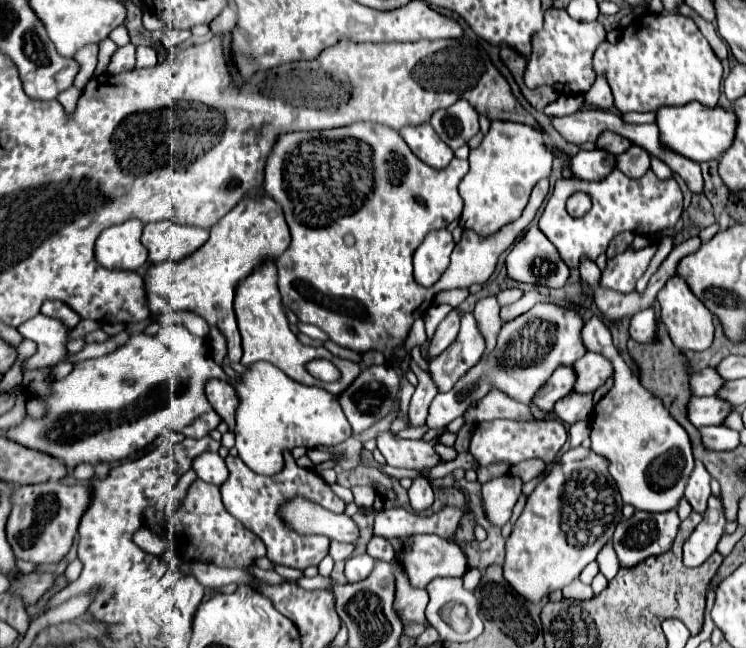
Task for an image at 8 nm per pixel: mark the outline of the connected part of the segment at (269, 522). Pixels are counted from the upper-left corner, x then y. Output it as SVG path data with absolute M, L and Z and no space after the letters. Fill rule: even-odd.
M289 450L285 452L285 468L275 476L255 474L251 468L245 466L245 462L241 458L233 458L233 456L227 456L225 464L229 470L229 478L225 480L225 484L221 484L223 504L229 514L233 514L245 528L255 532L265 542L267 558L271 562L299 568L299 570L305 570L307 566L317 566L327 556L329 540L325 536L301 536L301 534L295 534L293 530L285 528L283 520L279 518L279 508L283 502L291 500L293 496L305 496L305 498L321 504L323 508L329 508L329 510L335 510L341 514L341 512L345 512L345 502L339 496L335 496L333 490L325 484L325 480L319 478L313 470L299 468Z

